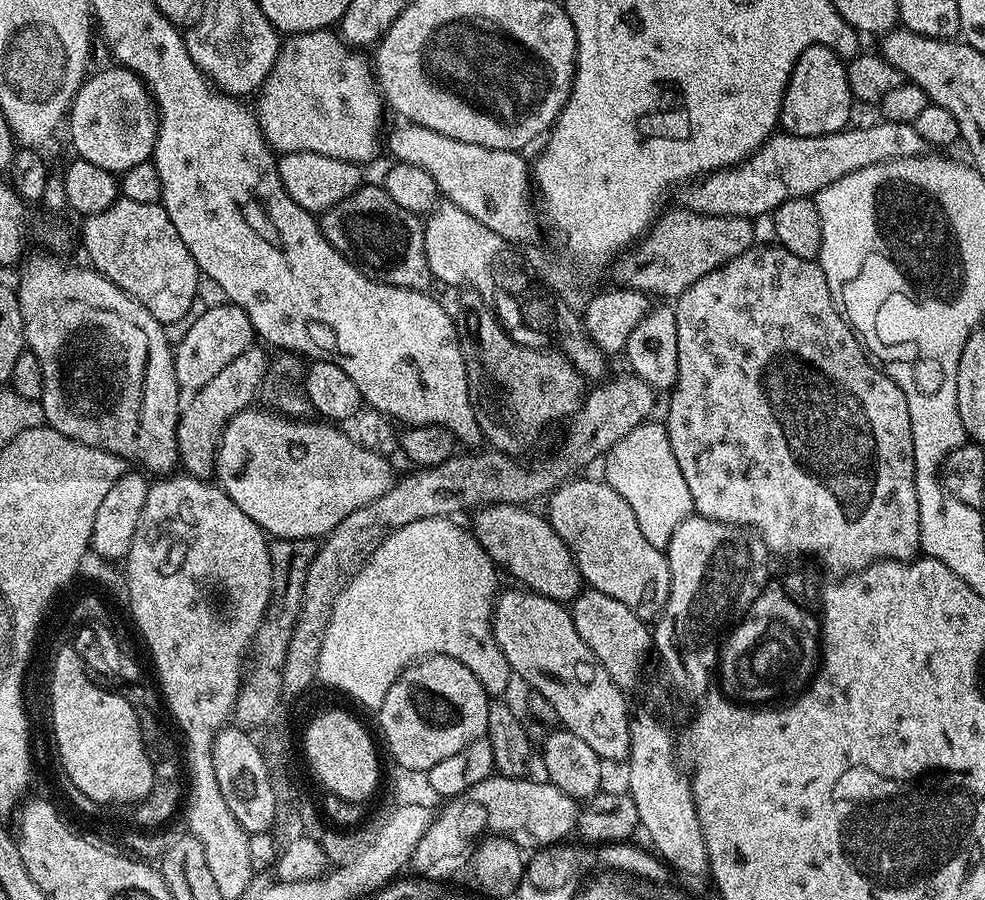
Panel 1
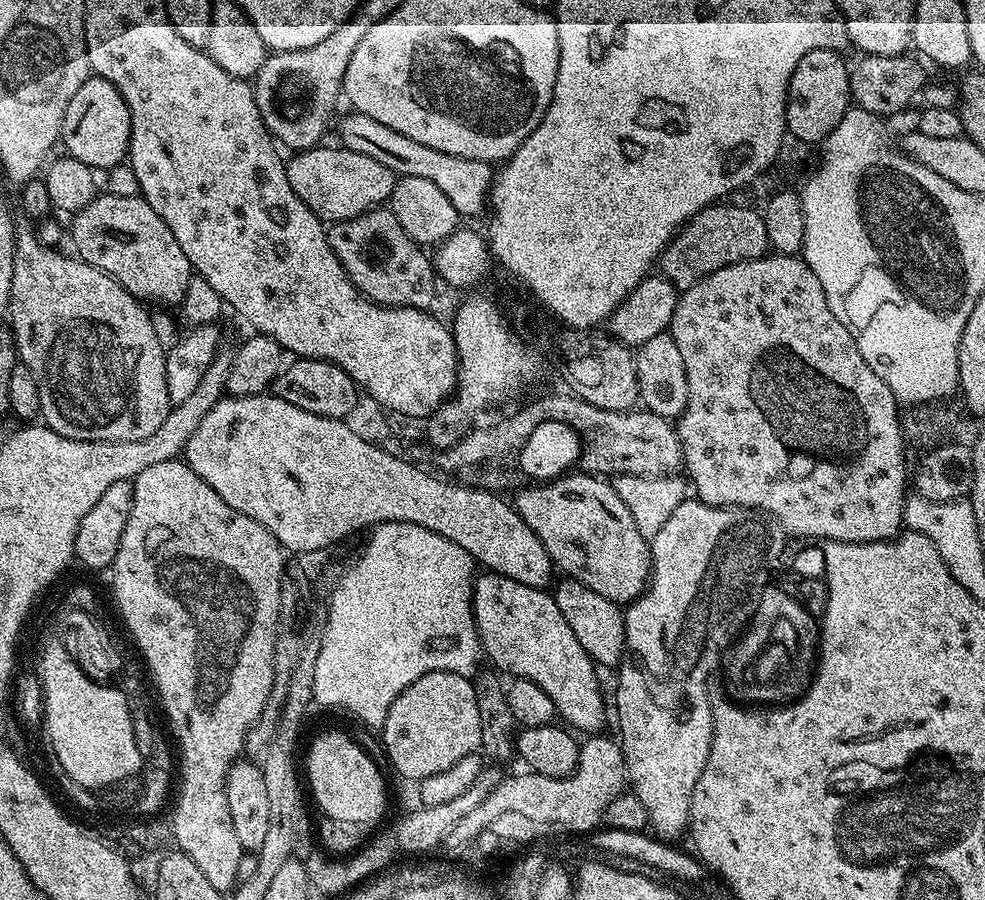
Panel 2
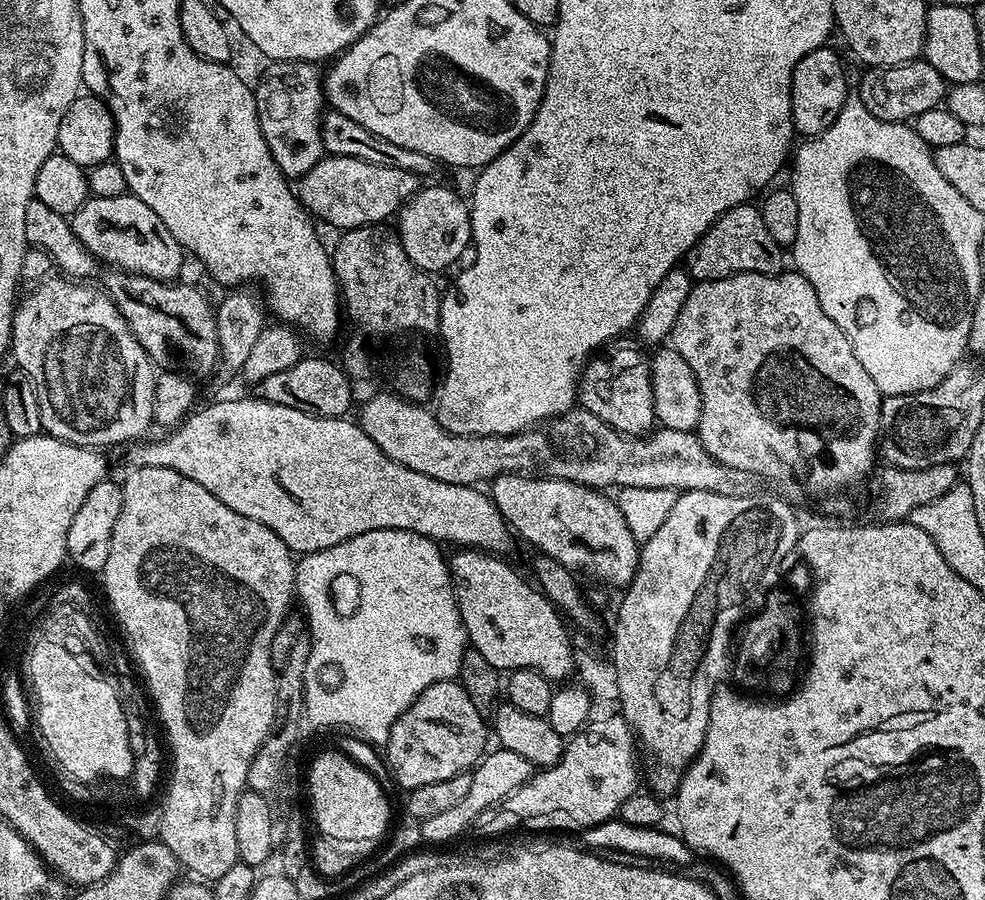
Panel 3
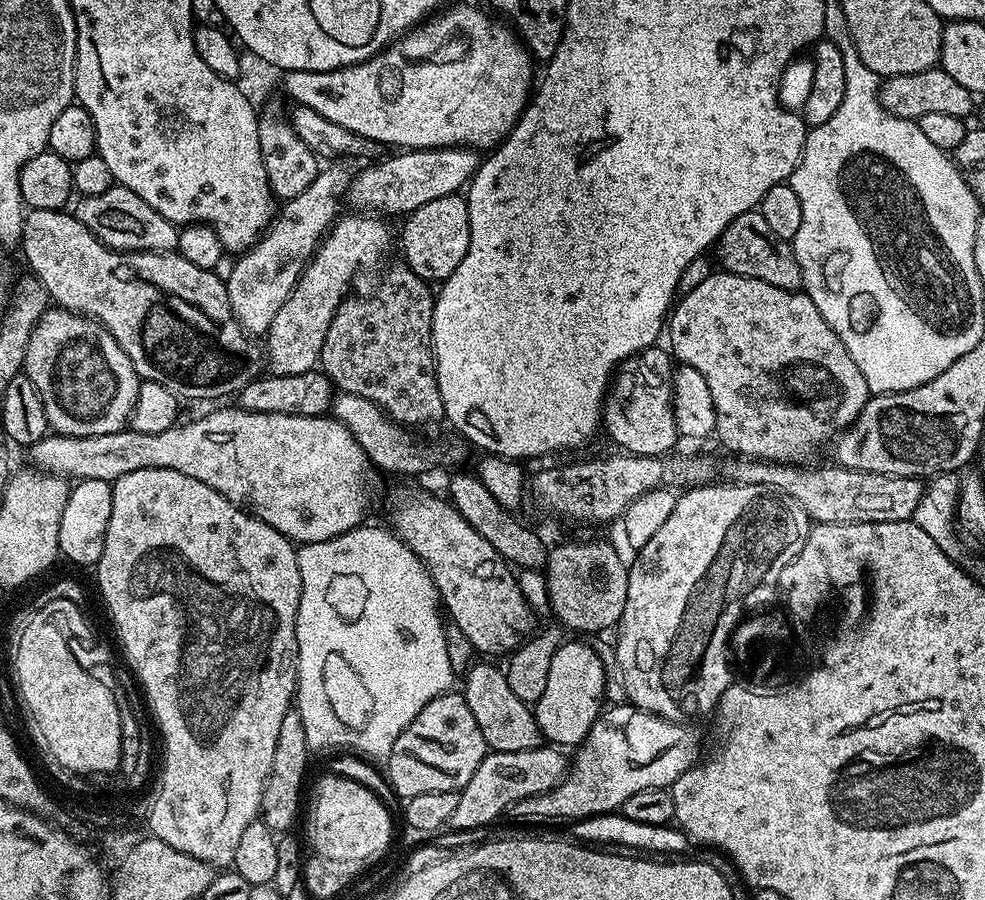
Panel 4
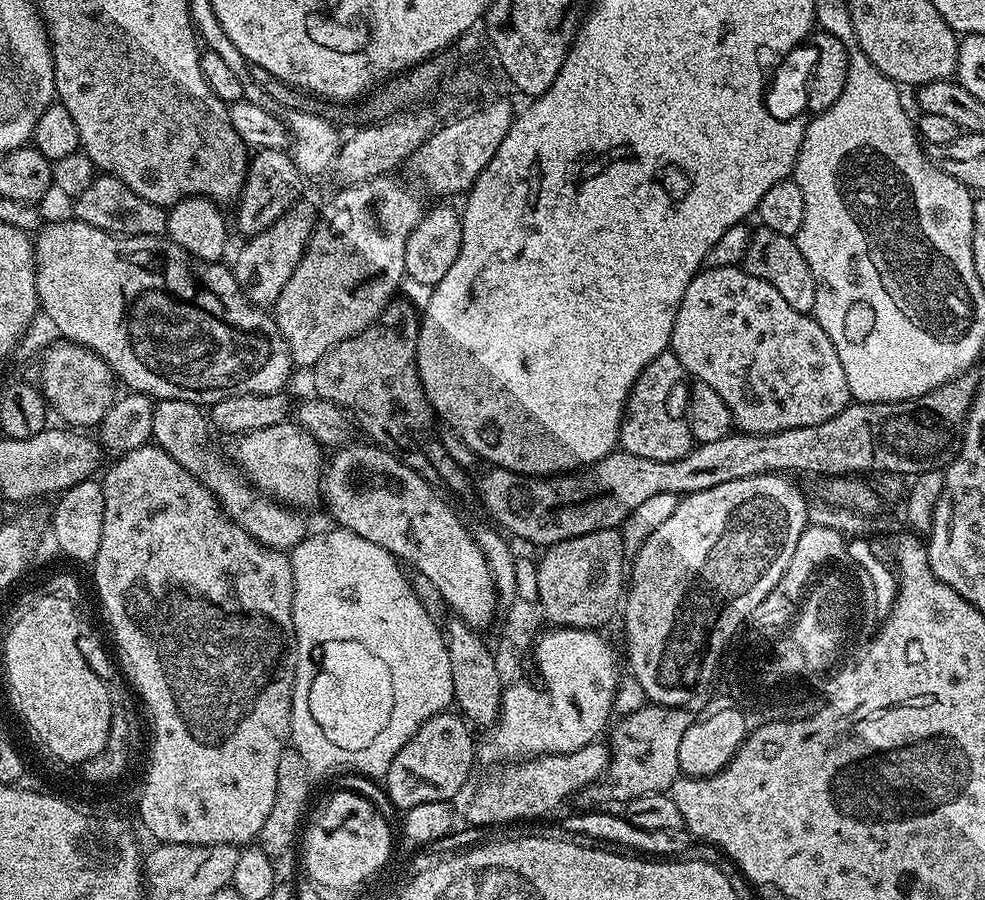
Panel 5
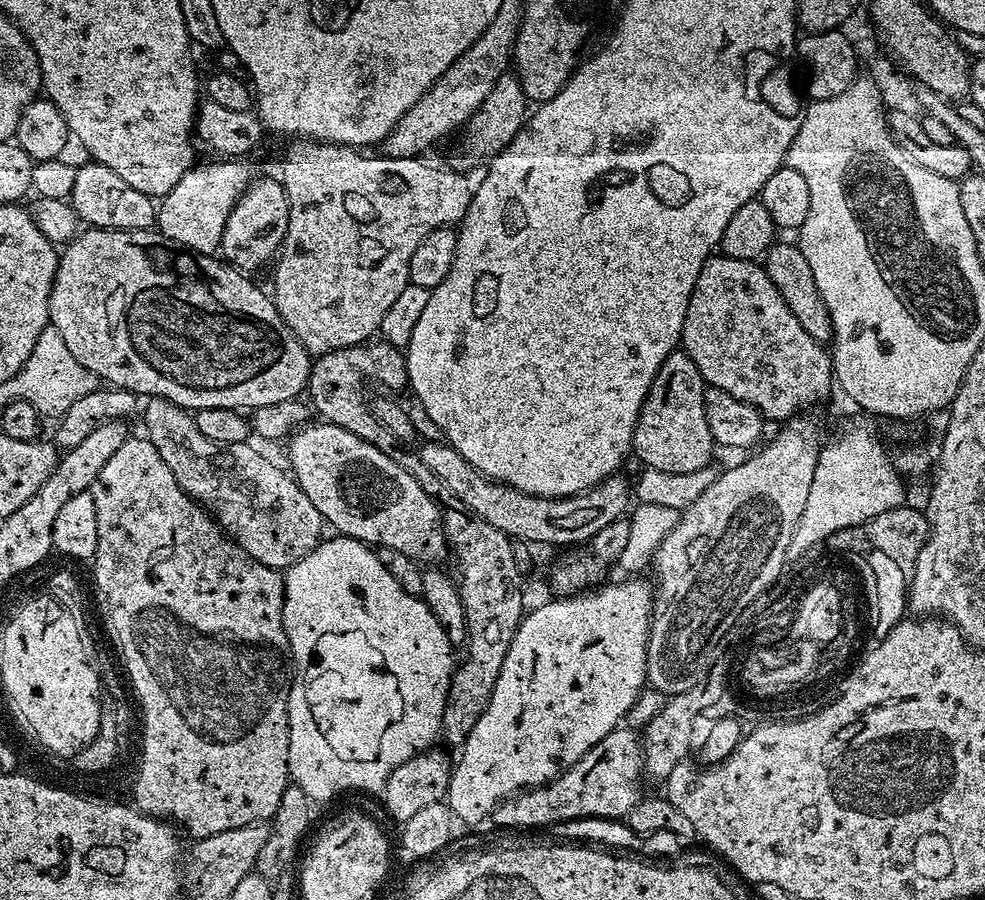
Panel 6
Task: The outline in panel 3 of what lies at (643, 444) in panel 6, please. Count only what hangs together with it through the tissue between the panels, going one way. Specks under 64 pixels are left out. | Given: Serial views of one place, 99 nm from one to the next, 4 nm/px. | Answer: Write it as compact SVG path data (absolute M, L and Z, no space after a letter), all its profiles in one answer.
M616 346L605 347L599 353L600 360L592 358L585 364L578 385L578 400L586 410L590 410L590 414L602 418L602 422L614 430L628 436L639 436L647 433L656 420L650 360L632 348L612 347Z

